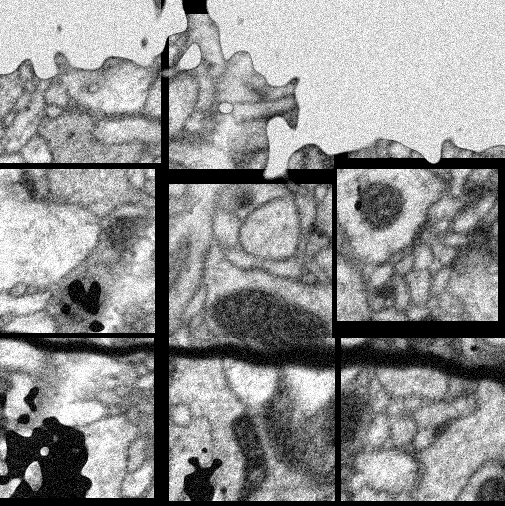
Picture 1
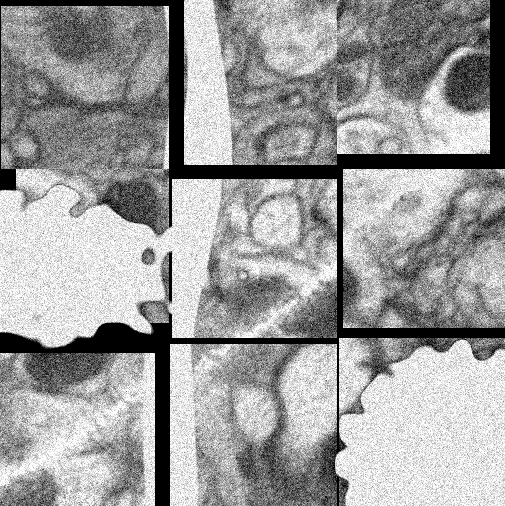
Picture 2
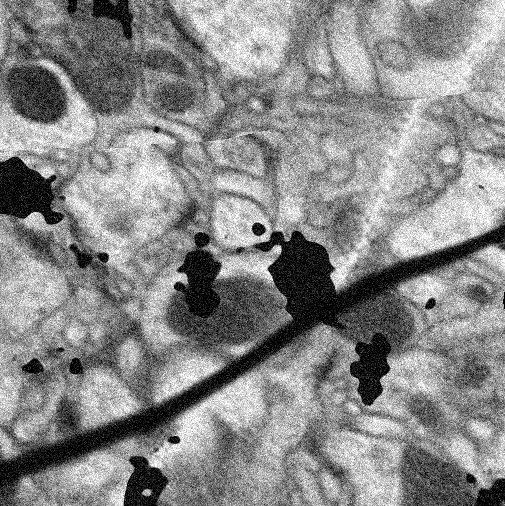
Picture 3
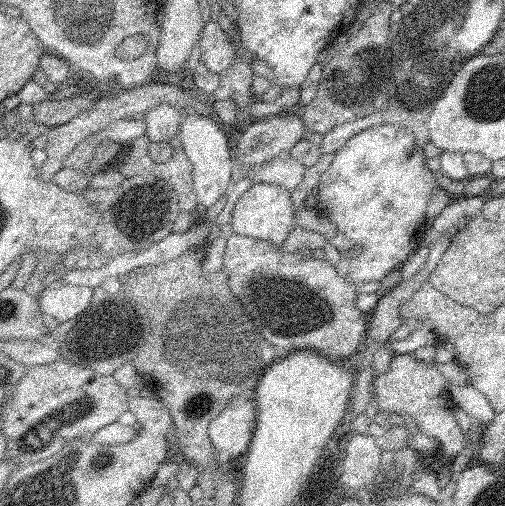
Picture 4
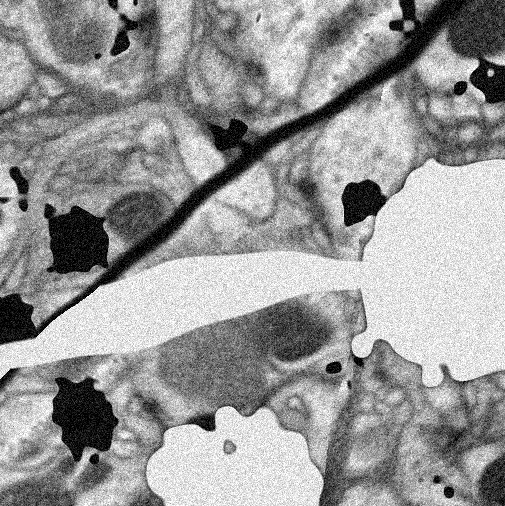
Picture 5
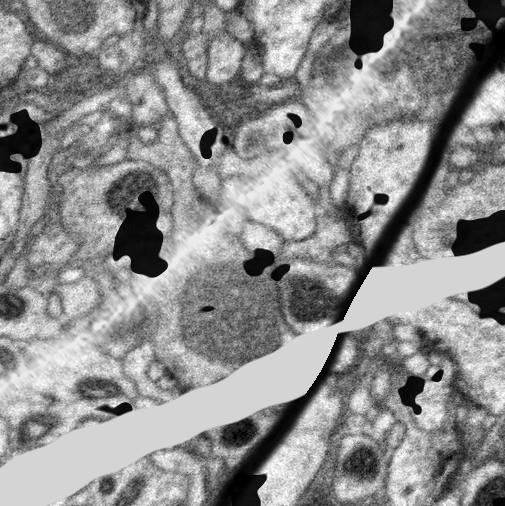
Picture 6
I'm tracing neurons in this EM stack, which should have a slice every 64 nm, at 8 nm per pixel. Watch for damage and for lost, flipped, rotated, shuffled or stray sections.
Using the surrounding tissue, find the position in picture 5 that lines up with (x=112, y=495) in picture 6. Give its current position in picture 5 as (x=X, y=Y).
(x=72, y=476)

